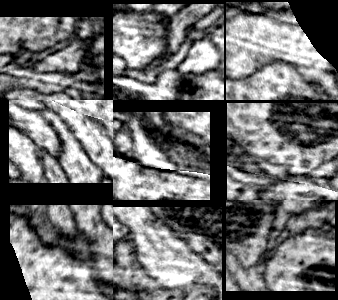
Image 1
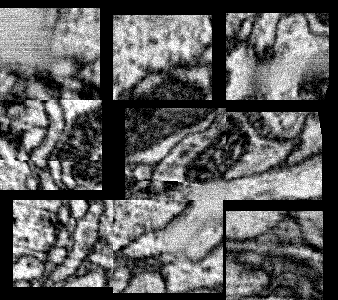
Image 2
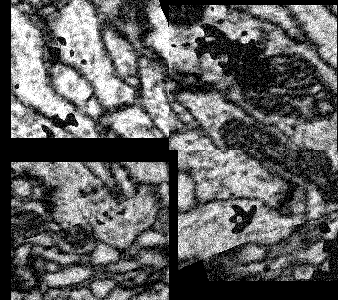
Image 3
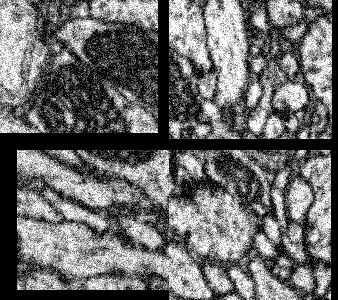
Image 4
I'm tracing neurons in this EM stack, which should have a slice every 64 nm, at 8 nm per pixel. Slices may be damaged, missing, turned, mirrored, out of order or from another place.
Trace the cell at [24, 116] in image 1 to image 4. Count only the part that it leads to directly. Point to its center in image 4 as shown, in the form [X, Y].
[185, 278]

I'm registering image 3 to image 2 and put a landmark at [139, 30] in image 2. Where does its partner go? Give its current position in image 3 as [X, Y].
[223, 170]

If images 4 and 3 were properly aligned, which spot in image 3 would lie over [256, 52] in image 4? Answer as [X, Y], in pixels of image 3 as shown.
[290, 243]

